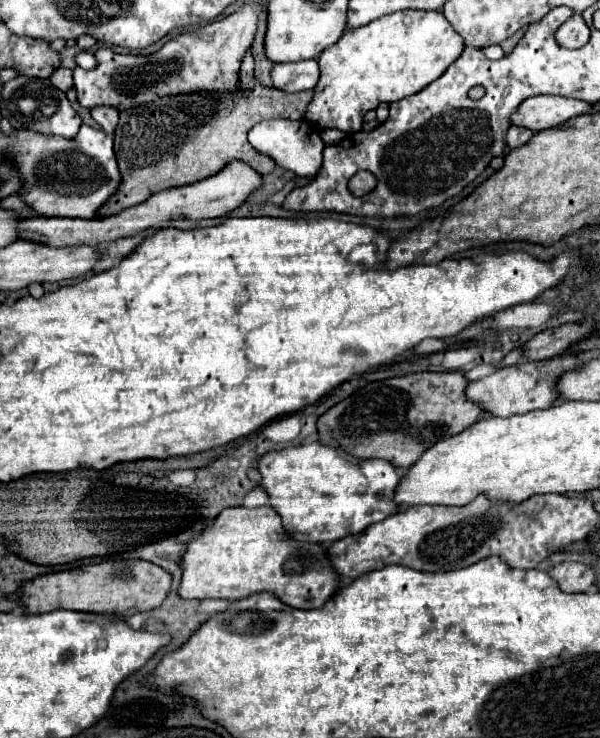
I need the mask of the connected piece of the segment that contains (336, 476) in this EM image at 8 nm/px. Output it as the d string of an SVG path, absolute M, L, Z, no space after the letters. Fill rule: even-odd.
M311 443L301 447L287 447L281 451L267 451L257 461L257 469L261 473L261 487L269 495L269 505L277 511L283 527L295 541L331 543L347 535L361 533L369 525L383 521L397 511L397 505L393 503L393 493L397 483L401 481L401 475L387 461L361 461L349 457L341 449L329 449L325 445Z

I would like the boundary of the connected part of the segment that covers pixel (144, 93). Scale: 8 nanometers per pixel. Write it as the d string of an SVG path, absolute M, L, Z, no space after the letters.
M247 3L243 9L221 21L173 37L153 55L121 55L113 53L111 49L97 49L93 53L97 59L97 65L93 69L73 69L73 87L77 91L77 101L85 109L105 105L117 111L125 111L135 105L153 103L161 97L191 93L217 93L225 97L227 93L237 93L239 67L247 49L251 47L255 29L257 5Z

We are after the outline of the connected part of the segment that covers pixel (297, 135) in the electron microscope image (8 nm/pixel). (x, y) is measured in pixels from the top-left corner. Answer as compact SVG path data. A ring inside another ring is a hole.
M267 119L257 123L249 131L249 143L263 155L271 157L279 167L293 171L299 177L313 177L323 161L325 143L321 141L319 129L309 121L289 121L289 119Z

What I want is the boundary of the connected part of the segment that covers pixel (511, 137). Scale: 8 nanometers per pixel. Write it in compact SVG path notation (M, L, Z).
M513 125L513 127L507 131L507 135L505 135L505 143L507 143L509 149L515 149L515 147L525 145L531 137L533 137L533 131L529 131L529 129L525 129L525 127Z

